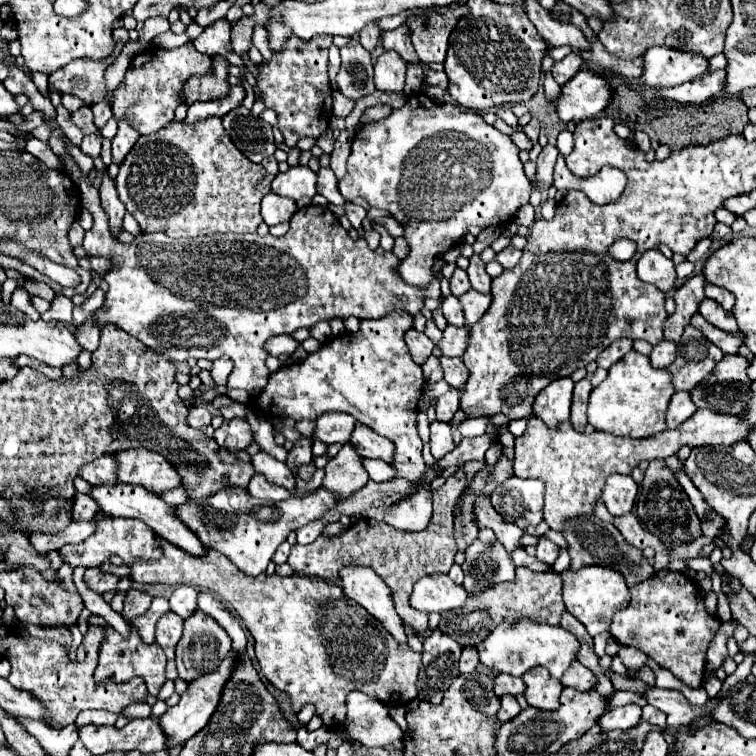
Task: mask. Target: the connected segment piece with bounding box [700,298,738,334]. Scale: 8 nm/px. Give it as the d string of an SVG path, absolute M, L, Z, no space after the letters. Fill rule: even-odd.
M704 298L704 302L700 304L700 314L716 328L724 330L724 332L738 332L738 324L736 318L732 318L730 312L726 312L722 306L716 306L716 302L708 302L708 298Z

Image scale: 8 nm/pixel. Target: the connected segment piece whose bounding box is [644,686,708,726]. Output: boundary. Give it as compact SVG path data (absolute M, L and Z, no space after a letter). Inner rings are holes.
M650 688L644 698L648 704L660 708L668 716L668 726L686 726L688 722L708 716L706 706L692 706L680 692L676 690L662 690L662 688Z

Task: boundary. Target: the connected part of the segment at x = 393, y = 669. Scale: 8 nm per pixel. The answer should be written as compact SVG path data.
M160 540L160 544L164 546L162 558L156 562L134 562L130 566L132 580L146 584L160 582L168 586L186 582L194 588L206 592L210 590L220 600L228 602L256 640L256 660L262 674L274 688L290 696L294 714L298 714L304 704L312 704L316 708L316 716L322 718L324 726L338 730L344 724L346 696L352 690L360 690L386 706L408 704L416 698L416 672L420 668L420 654L410 650L408 644L396 642L392 634L388 634L388 630L384 630L384 626L376 622L376 618L372 618L372 614L368 614L362 606L356 606L356 602L352 602L350 598L344 598L340 586L298 574L288 578L282 578L278 574L260 574L252 578L240 572L224 554L216 550L208 550L204 558L192 558L166 540Z

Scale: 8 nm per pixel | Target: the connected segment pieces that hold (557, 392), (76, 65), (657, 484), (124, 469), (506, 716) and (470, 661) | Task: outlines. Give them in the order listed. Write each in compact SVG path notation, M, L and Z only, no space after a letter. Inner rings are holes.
M558 378L556 382L550 382L534 400L534 416L538 416L548 428L558 428L568 420L572 388L572 378Z
M106 58L104 62L92 60L72 60L64 68L56 70L48 76L48 82L60 90L62 94L72 94L84 102L84 106L98 104L106 98L106 80L104 72L114 62L114 58Z
M652 460L644 472L644 480L640 484L640 494L636 502L636 514L644 530L658 536L662 542L672 544L674 548L680 544L688 544L694 538L702 536L700 520L696 516L694 506L690 504L684 488L676 480L674 472L664 464L664 460Z
M120 450L114 452L116 458L116 476L120 482L144 486L150 492L164 492L182 486L176 468L170 462L152 450Z
M504 696L504 698L500 698L500 702L502 702L502 708L500 708L500 712L498 712L498 720L504 724L504 722L510 722L512 718L516 718L520 712L522 712L522 708L520 708L520 704L516 702L516 698L512 698L512 696Z
M472 646L464 648L464 650L462 650L462 658L460 658L460 672L462 672L462 674L474 672L478 664L480 664L480 660L478 660L478 650L472 648Z

